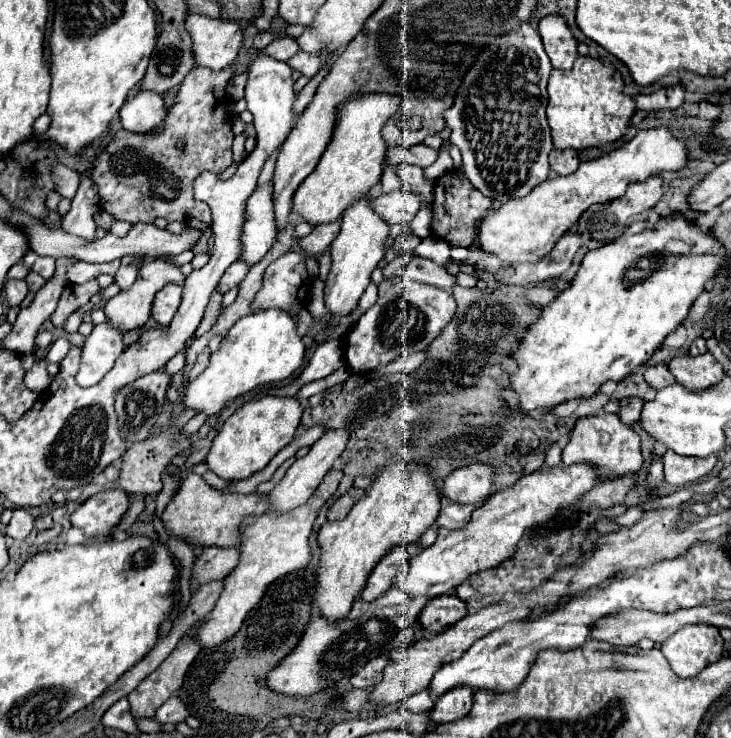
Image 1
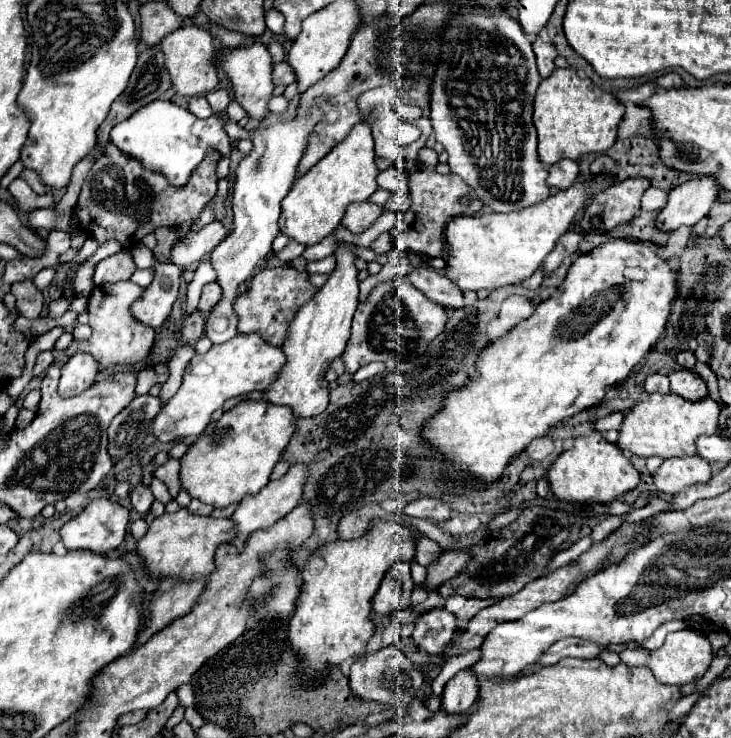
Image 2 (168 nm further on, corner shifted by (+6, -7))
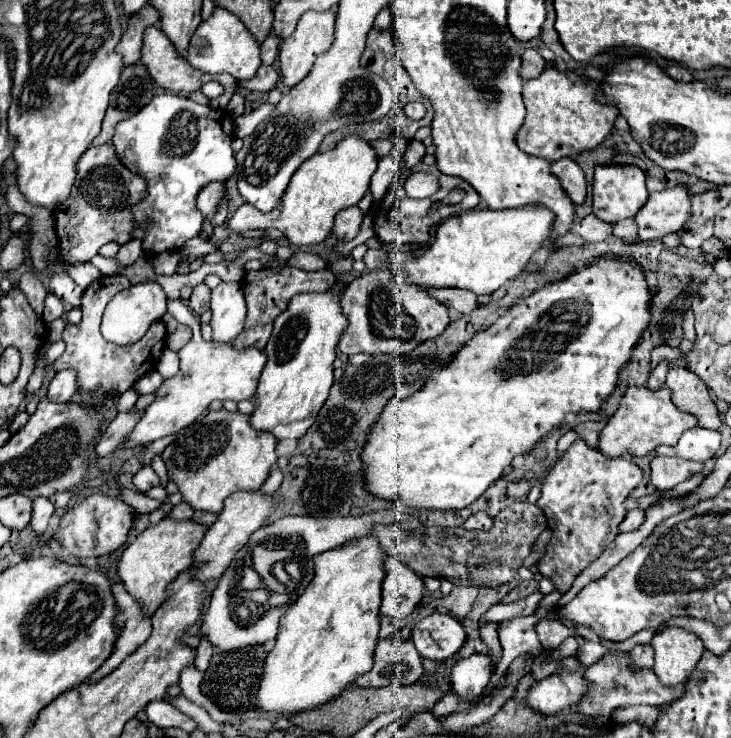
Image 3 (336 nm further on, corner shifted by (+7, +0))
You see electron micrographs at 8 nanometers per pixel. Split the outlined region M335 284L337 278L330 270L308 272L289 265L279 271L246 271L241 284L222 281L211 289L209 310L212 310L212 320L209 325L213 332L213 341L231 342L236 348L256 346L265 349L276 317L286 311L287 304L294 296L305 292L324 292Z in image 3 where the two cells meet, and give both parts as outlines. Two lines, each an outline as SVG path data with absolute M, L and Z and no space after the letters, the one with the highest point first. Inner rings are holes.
M286 266L279 271L274 270L249 270L246 271L241 288L247 305L245 327L232 342L236 348L256 346L265 349L273 332L276 317L286 311L287 304L297 294L305 292L324 292L337 284L337 278L330 270L306 271L294 266Z
M222 281L211 289L209 310L212 310L209 325L213 341L232 343L244 329L247 316L241 284Z

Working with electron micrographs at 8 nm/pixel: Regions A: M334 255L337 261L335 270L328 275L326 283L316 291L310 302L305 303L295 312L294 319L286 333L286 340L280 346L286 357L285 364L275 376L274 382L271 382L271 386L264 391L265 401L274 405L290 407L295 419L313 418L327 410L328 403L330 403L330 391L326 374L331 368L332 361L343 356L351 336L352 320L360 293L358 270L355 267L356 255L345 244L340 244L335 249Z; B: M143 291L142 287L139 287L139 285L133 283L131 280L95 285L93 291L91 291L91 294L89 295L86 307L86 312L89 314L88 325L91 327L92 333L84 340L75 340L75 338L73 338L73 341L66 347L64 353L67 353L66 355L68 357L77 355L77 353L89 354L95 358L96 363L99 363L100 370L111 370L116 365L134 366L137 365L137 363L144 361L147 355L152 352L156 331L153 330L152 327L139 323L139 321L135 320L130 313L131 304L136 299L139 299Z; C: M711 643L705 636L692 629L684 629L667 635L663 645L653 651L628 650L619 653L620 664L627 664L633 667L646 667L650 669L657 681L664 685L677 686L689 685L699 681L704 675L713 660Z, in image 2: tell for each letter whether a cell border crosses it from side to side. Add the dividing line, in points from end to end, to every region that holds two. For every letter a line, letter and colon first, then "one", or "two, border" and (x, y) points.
A: one
B: one
C: one

